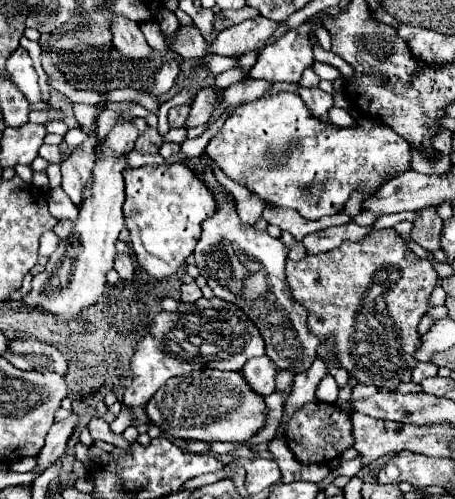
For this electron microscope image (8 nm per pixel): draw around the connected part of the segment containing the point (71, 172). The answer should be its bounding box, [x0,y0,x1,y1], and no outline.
[61,115,99,205]

